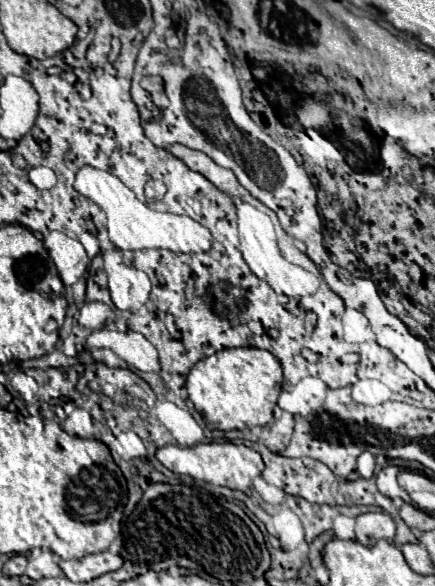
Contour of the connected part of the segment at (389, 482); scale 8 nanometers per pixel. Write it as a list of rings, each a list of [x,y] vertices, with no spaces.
[[[386,466],[386,468],[382,468],[380,474],[376,476],[378,490],[380,490],[384,496],[388,496],[388,498],[402,498],[404,502],[410,502],[408,494],[398,486],[398,480],[396,480],[398,472],[400,472],[398,466]]]

